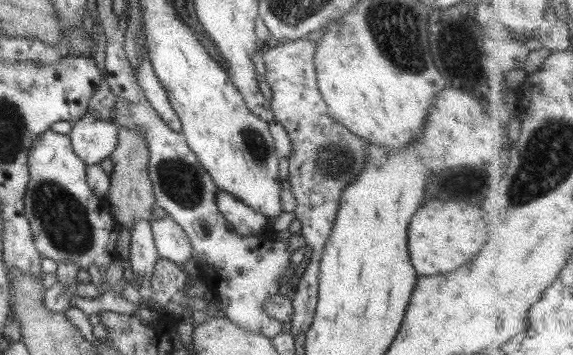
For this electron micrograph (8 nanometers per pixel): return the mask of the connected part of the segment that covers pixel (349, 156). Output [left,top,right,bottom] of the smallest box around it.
[261,38,367,335]

